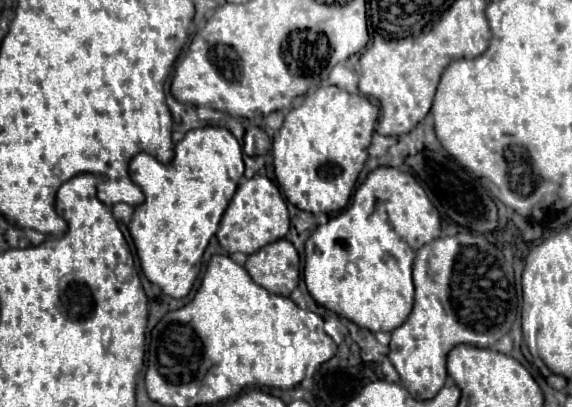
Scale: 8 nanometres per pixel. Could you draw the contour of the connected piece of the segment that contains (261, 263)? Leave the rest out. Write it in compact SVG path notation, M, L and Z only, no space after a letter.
M276 240L250 254L244 268L252 280L268 292L290 296L298 286L300 256L288 240Z

